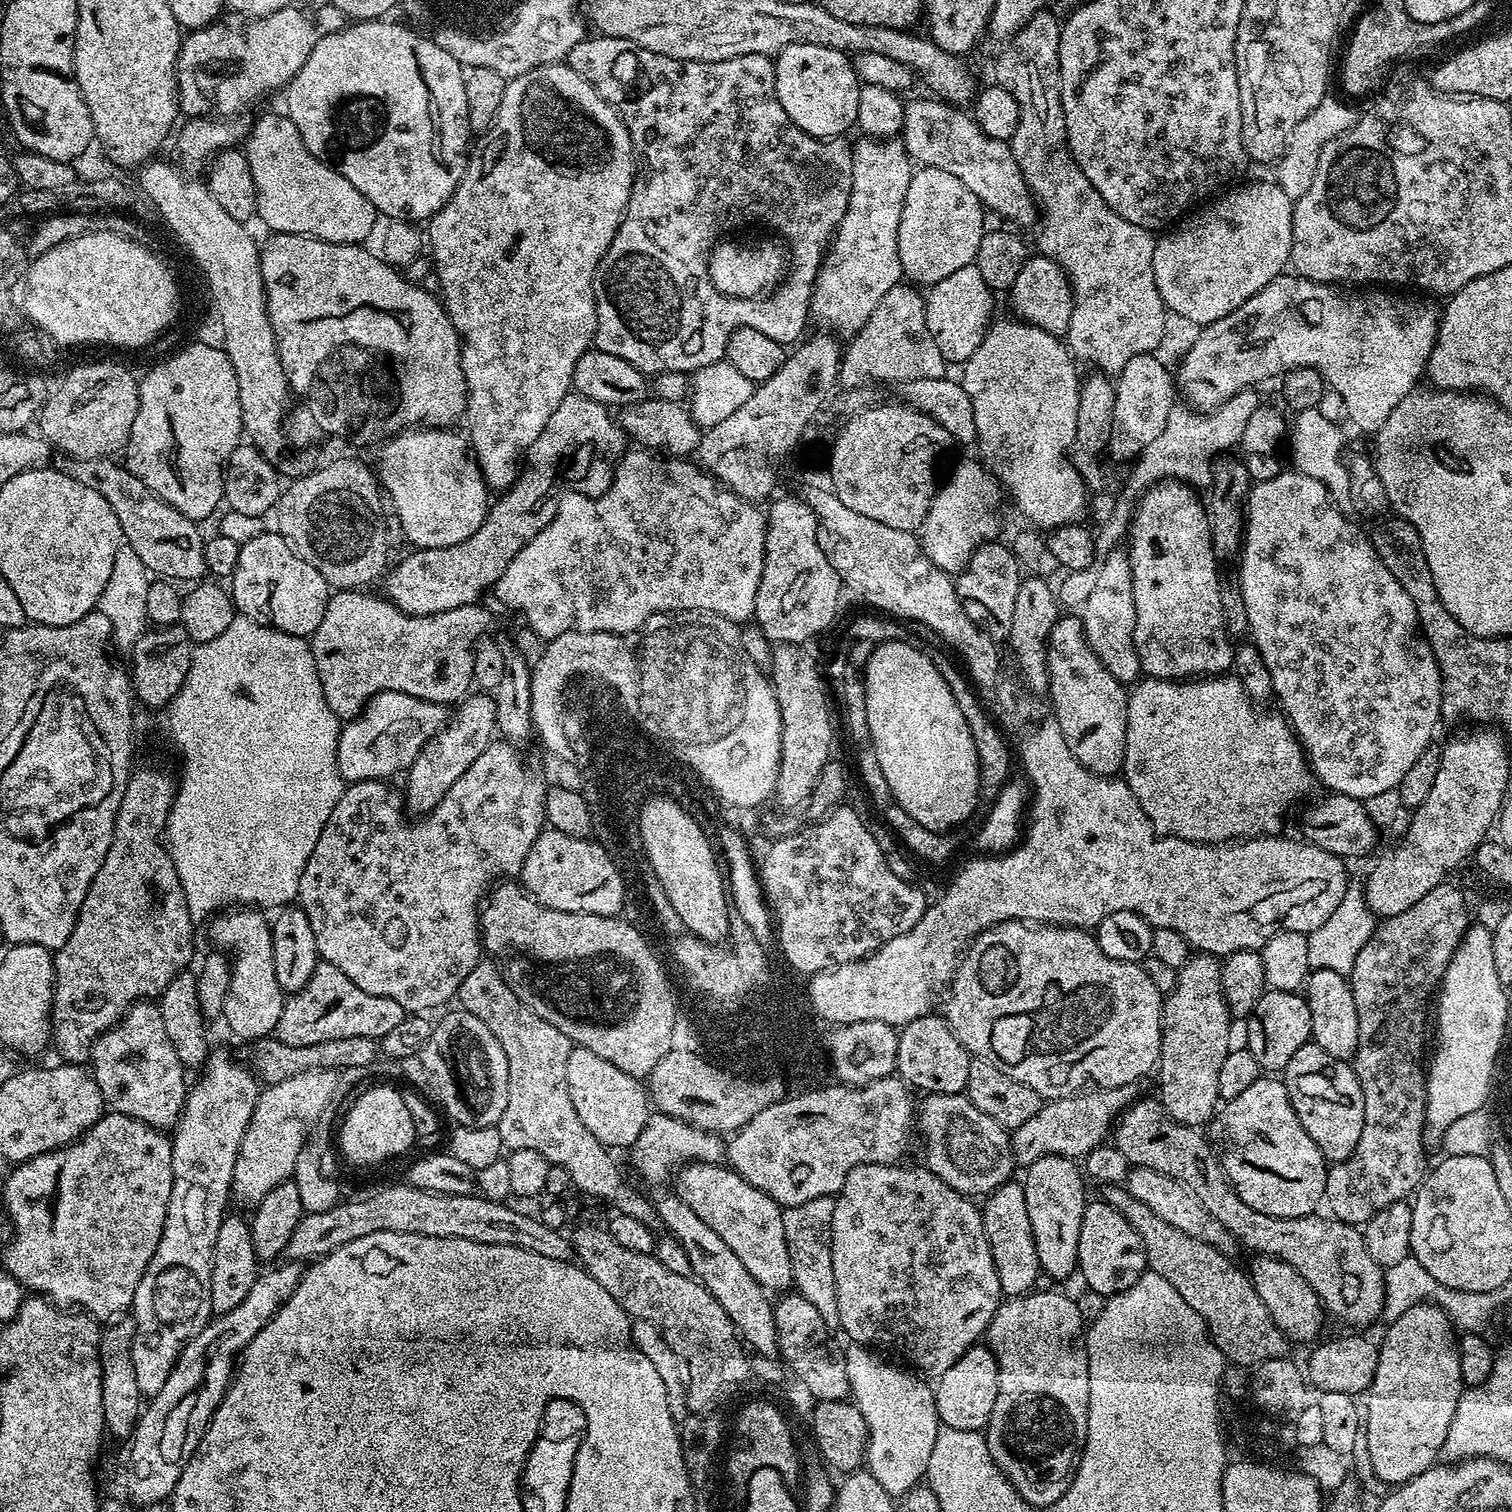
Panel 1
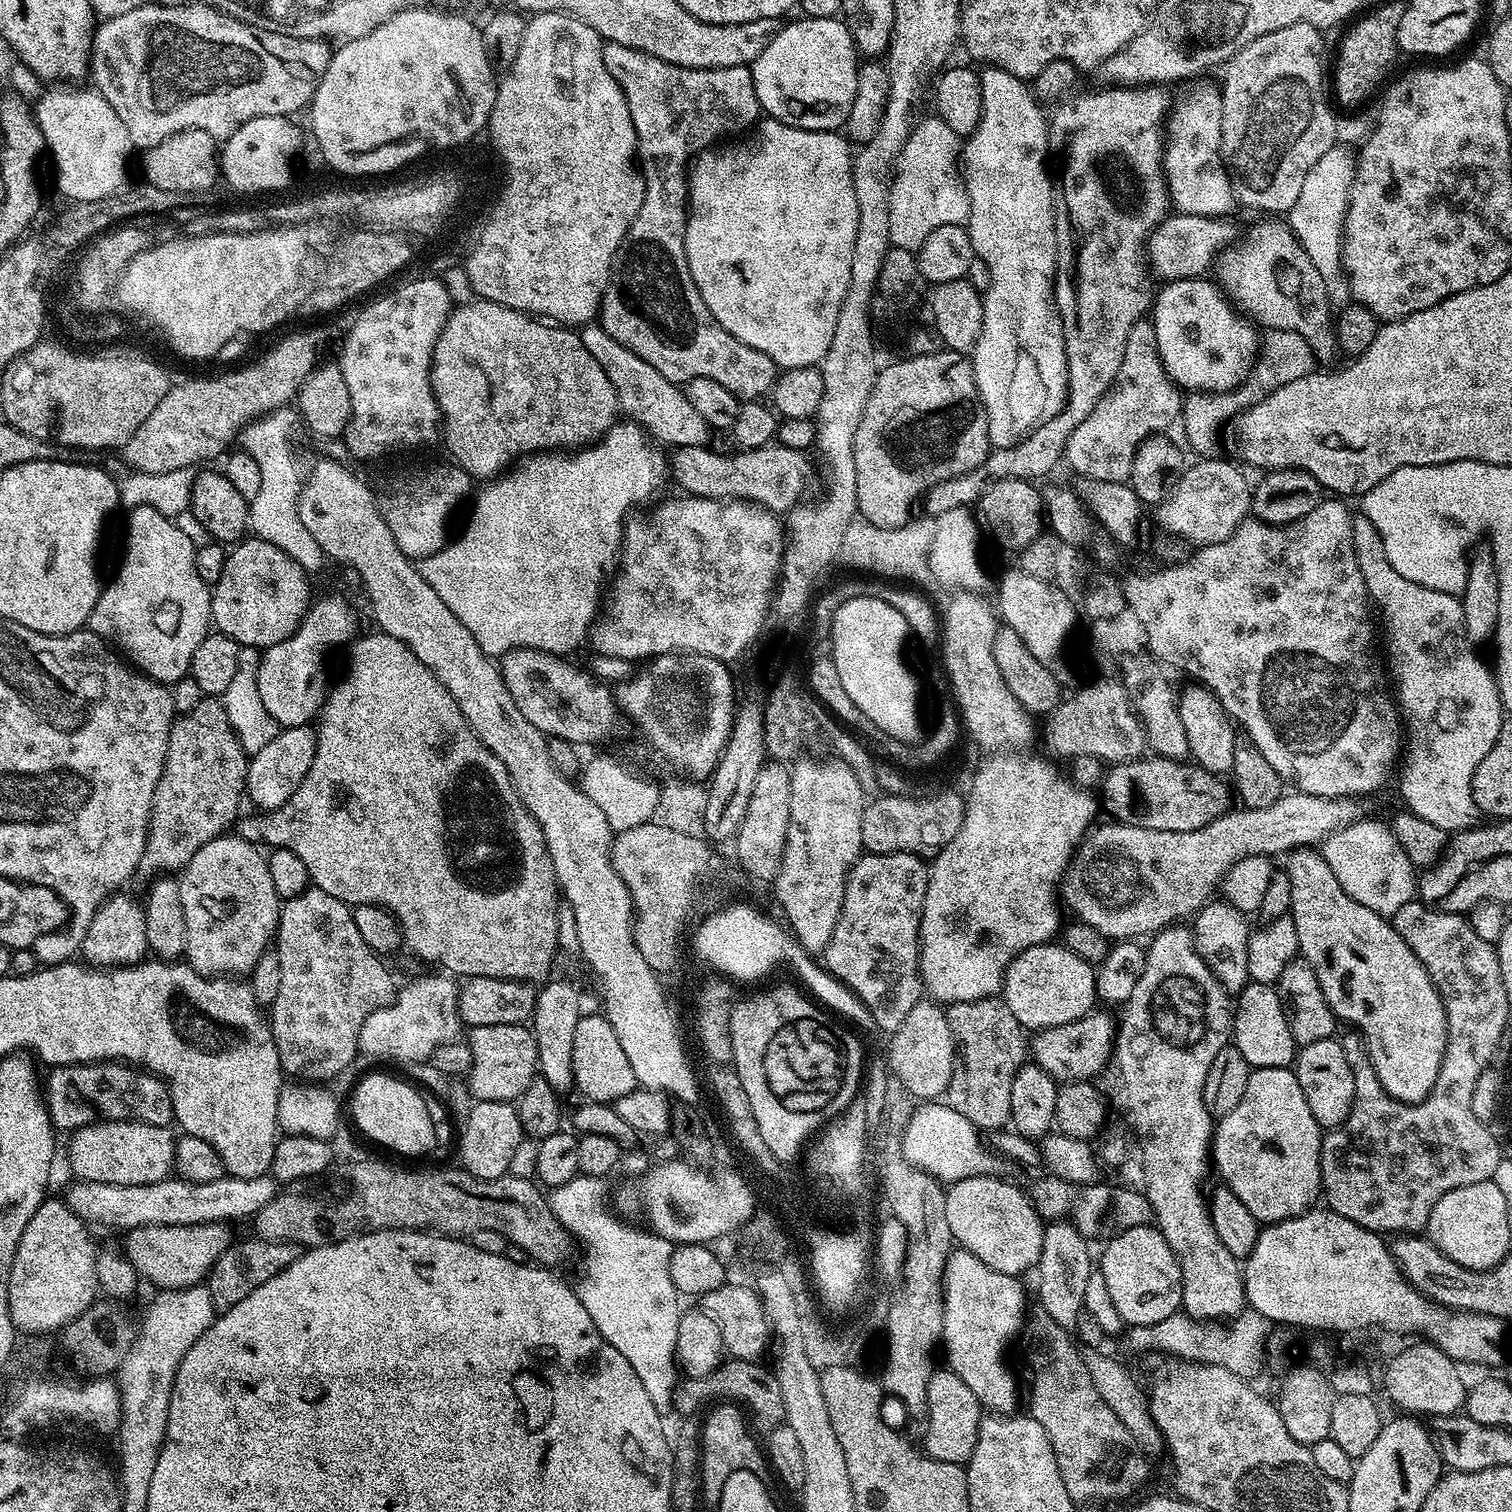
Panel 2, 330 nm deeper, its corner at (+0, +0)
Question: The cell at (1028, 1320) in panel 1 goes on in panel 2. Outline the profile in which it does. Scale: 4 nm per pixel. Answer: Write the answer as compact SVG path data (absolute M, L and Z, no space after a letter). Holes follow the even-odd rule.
M961 1247L949 1252L944 1267L942 1352L948 1355L947 1367L974 1390L985 1409L1000 1414L1011 1413L1016 1404L1016 1380L1004 1365L1004 1351L1015 1336L1021 1335L1026 1319L1020 1283L1015 1276L990 1270L982 1258L974 1258Z

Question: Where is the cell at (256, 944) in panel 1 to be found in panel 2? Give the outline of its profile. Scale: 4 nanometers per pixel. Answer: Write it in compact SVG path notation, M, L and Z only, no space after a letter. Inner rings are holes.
M225 834L206 842L206 846L202 846L202 850L198 850L198 854L194 854L194 858L190 858L190 862L179 873L178 879L180 881L180 893L182 894L182 910L186 910L186 946L184 950L187 963L191 964L195 972L200 972L203 976L251 973L253 966L258 962L258 958L262 958L262 954L269 951L270 943L276 935L276 927L280 921L280 909L282 907L282 901L274 890L274 881L270 879L270 870L265 853L257 845L246 842L238 835Z

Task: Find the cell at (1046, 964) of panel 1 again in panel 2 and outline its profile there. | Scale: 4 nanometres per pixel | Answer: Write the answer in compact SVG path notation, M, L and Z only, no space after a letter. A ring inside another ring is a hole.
M1093 1010L1087 1016L1078 1021L1072 1021L1066 1025L1054 1026L1047 1028L1044 1031L1037 1031L1034 1038L1036 1041L1031 1041L1030 1056L1031 1059L1042 1070L1046 1070L1052 1075L1053 1080L1057 1082L1088 1082L1096 1076L1104 1067L1109 1067L1110 1061L1114 1056L1114 1041L1116 1039L1117 1025L1104 1012Z

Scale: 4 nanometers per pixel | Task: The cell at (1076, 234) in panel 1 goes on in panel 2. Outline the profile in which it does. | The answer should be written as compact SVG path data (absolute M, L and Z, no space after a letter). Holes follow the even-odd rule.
M1137 320L1136 324L1130 330L1130 338L1126 338L1126 352L1122 354L1122 366L1118 366L1118 374L1116 380L1110 386L1110 390L1098 402L1098 406L1094 406L1094 410L1090 410L1090 415L1074 429L1074 434L1070 434L1070 442L1066 442L1066 450L1064 451L1064 460L1069 464L1074 471L1077 472L1077 477L1085 480L1097 480L1098 482L1118 482L1125 483L1131 477L1132 467L1134 466L1134 454L1137 446L1144 441L1148 436L1154 436L1168 430L1172 423L1181 419L1182 407L1182 392L1176 387L1176 383L1166 374L1162 358L1158 354L1158 338L1154 332L1154 326L1147 320Z

